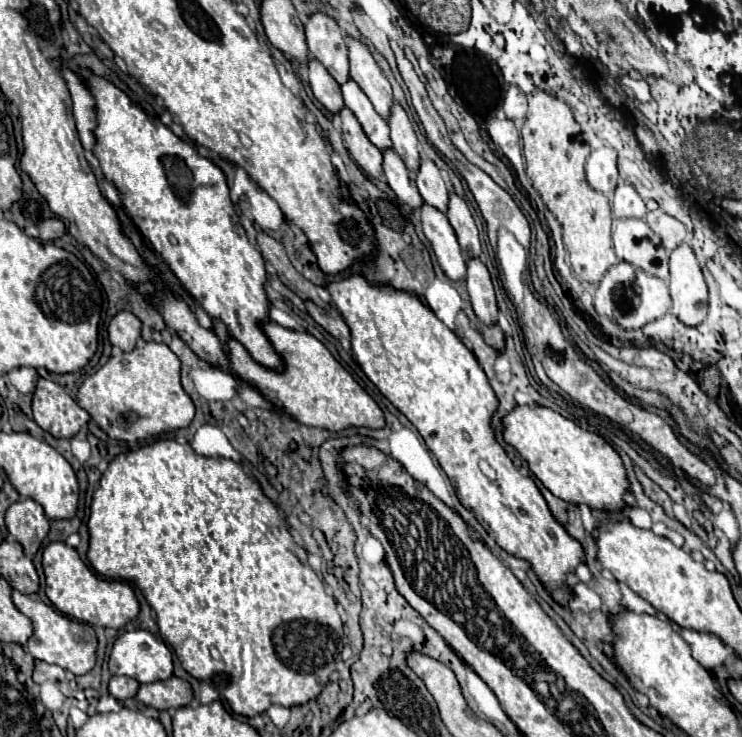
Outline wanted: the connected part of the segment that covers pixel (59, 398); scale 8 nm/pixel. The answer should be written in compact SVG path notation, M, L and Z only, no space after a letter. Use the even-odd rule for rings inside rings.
M39 379L37 383L33 395L33 417L43 431L67 439L77 435L91 419L91 415L79 407L61 385L49 379Z

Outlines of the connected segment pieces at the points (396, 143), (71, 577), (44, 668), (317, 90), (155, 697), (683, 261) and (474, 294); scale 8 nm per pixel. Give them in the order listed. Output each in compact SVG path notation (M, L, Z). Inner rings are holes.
M393 101L387 123L389 123L389 129L391 129L393 149L401 155L407 169L415 171L415 167L419 167L419 143L417 143L413 125L411 125L405 109L397 101Z
M49 543L43 549L43 571L47 577L47 597L51 603L71 619L121 629L139 613L139 601L131 585L117 579L103 579L91 571L79 557L77 549L67 543Z
M39 663L39 667L35 667L33 681L39 685L45 681L65 681L65 669L49 663Z
M315 57L309 59L307 67L309 67L309 85L311 85L313 95L325 109L329 109L331 113L337 113L343 107L339 83L335 83L335 79L331 79L329 71Z
M171 677L167 681L155 681L141 685L137 691L137 701L155 707L159 711L179 709L193 703L193 689L187 681L179 677Z
M681 243L669 257L671 313L685 325L697 325L707 315L707 285L691 245Z
M467 257L465 265L467 265L465 287L469 291L473 311L483 323L491 325L497 321L497 303L495 303L495 291L489 279L489 271L479 257Z

